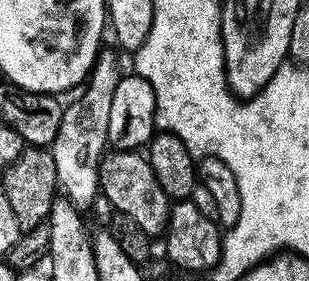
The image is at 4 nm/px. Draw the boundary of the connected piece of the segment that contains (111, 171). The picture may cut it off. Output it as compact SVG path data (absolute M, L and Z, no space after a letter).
M110 149L101 160L99 174L100 193L114 206L112 209L116 213L131 216L131 220L135 220L135 224L139 224L139 228L143 228L143 232L147 232L150 236L164 235L169 229L171 200L167 192L163 192L163 184L159 184L144 153L135 150Z

